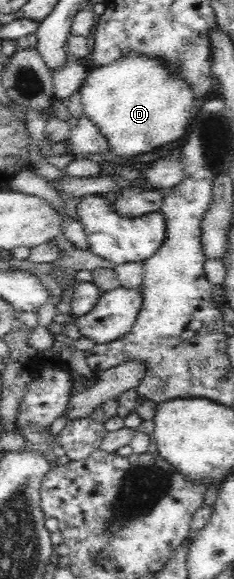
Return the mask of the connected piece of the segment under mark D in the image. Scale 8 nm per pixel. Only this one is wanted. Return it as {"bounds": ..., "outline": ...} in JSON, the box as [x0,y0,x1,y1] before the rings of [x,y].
{"bounds":[80,53,197,161],"outline":[[[140,53],[125,55],[111,65],[88,68],[80,94],[84,115],[99,128],[108,150],[124,161],[187,135],[191,111],[197,103],[189,82],[175,72],[173,65]]]}

